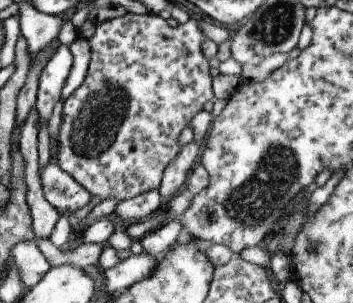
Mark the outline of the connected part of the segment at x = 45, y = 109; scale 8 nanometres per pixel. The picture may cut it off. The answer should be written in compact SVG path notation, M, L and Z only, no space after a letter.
M58 44L38 80L39 87L35 104L38 118L40 118L40 128L38 130L52 116L52 110L54 110L56 102L62 97L64 80L68 78L70 70L72 70L70 47L66 44Z

